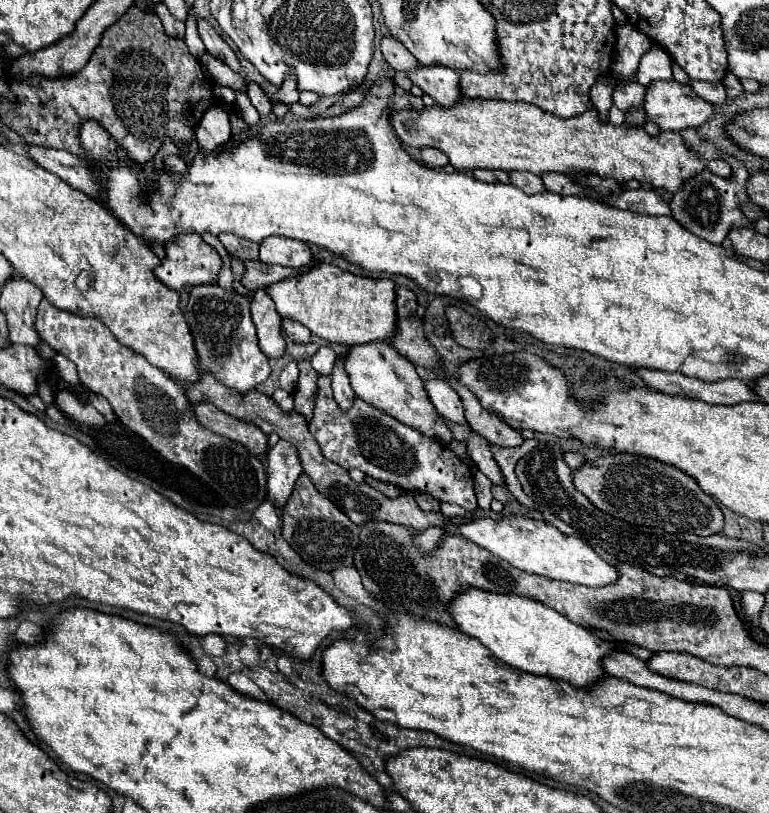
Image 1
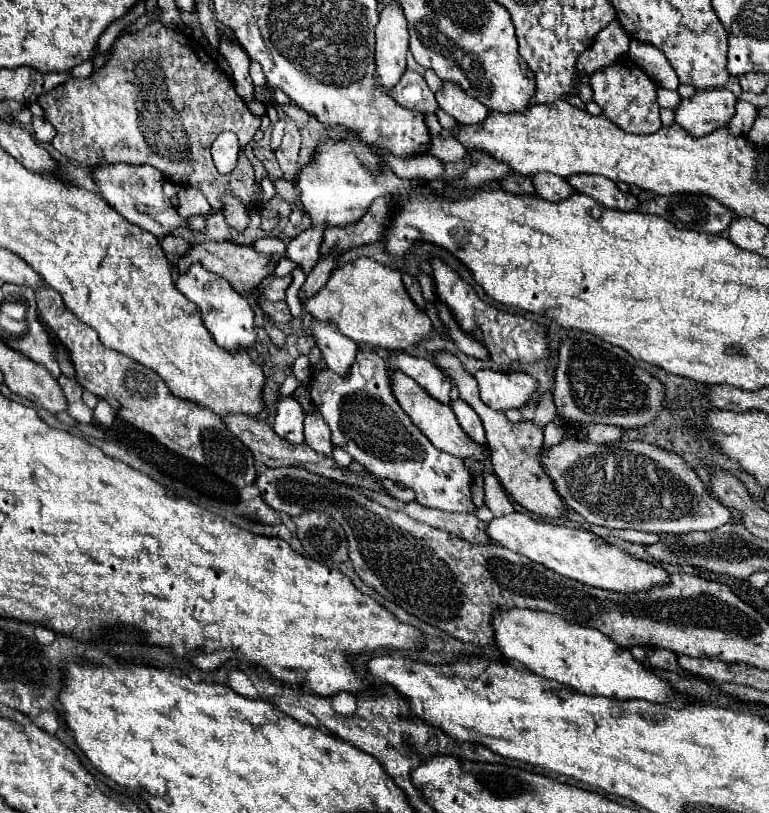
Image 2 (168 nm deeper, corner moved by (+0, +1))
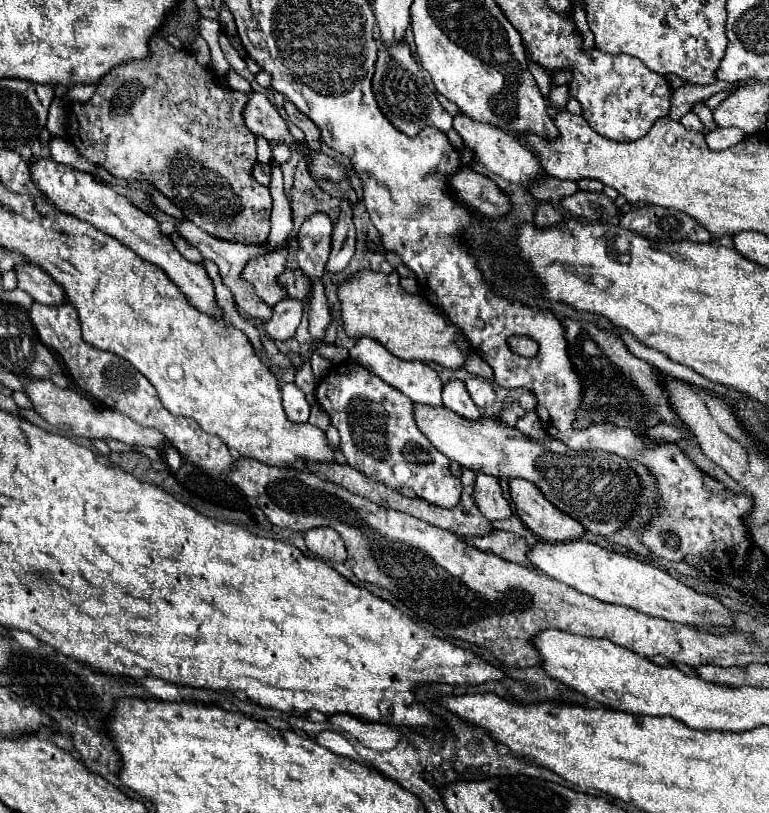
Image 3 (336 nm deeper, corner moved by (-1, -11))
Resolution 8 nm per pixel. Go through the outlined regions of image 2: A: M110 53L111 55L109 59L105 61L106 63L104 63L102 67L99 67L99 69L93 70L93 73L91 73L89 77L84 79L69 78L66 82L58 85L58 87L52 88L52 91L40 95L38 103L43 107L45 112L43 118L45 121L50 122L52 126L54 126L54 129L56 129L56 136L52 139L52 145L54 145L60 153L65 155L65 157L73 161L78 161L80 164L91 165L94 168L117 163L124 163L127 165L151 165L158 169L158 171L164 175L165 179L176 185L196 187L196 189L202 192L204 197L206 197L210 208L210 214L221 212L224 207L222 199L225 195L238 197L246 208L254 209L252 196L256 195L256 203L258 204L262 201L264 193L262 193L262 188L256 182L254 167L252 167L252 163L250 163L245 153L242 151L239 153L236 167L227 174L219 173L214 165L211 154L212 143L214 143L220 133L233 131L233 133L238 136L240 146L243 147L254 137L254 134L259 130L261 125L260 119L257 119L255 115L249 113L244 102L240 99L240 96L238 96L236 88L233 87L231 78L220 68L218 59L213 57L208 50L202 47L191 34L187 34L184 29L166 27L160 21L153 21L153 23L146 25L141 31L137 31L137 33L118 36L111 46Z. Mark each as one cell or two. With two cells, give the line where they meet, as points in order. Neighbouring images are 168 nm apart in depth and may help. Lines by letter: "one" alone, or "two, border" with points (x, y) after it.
A: one

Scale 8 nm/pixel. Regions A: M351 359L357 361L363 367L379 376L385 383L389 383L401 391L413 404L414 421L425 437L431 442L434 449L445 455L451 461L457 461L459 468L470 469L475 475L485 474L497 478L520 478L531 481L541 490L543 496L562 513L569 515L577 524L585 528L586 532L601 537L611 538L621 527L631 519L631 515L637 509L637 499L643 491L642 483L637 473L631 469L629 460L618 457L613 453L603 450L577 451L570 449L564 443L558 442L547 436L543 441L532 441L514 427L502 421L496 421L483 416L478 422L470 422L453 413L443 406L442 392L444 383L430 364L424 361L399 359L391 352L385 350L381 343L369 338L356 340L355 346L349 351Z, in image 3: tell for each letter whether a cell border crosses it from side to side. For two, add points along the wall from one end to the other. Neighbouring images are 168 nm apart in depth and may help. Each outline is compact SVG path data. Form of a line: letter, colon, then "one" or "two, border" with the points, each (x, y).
A: two, border (414, 403), (420, 402), (430, 406), (442, 406)

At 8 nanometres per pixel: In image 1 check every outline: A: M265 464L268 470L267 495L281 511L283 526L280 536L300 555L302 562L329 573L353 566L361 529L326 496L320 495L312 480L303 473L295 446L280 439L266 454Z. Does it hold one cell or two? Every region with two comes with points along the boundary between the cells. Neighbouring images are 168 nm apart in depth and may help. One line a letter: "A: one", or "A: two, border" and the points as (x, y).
A: two, border (302, 472), (297, 477), (287, 502), (280, 510)

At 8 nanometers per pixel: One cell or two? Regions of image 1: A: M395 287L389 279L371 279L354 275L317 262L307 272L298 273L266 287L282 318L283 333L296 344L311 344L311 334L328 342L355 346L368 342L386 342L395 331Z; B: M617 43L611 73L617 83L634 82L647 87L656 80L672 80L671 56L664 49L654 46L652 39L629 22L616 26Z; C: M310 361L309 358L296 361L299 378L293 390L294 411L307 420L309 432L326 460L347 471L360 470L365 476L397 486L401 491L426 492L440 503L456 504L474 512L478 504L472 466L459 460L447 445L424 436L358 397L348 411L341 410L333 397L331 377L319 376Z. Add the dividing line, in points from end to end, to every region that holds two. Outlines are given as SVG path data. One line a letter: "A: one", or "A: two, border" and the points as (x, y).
A: two, border (282, 319), (299, 321), (311, 333)
B: two, border (654, 46), (639, 60), (633, 76), (616, 76), (614, 78)
C: two, border (319, 376), (317, 378), (317, 391), (312, 417), (309, 422)

